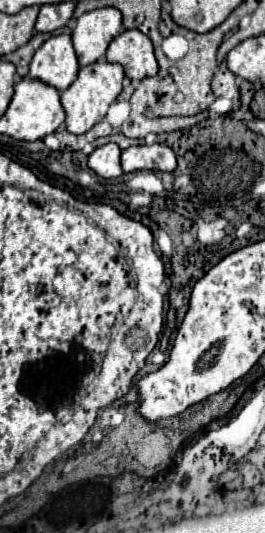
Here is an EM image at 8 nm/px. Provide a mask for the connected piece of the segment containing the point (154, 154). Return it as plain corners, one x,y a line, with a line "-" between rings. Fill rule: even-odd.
164,144
132,146
122,152
122,168
124,168
124,172
136,172
136,170
174,172
176,154

